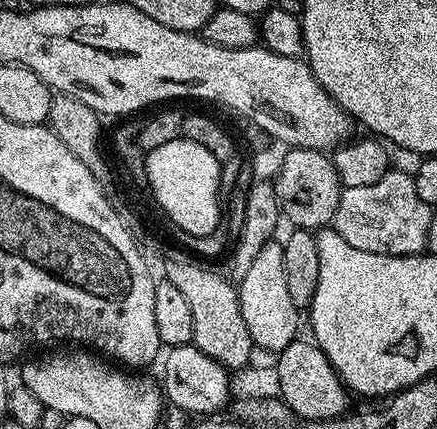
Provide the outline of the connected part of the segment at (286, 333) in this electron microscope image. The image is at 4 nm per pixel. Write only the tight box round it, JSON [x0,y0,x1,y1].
[238,241,302,352]

